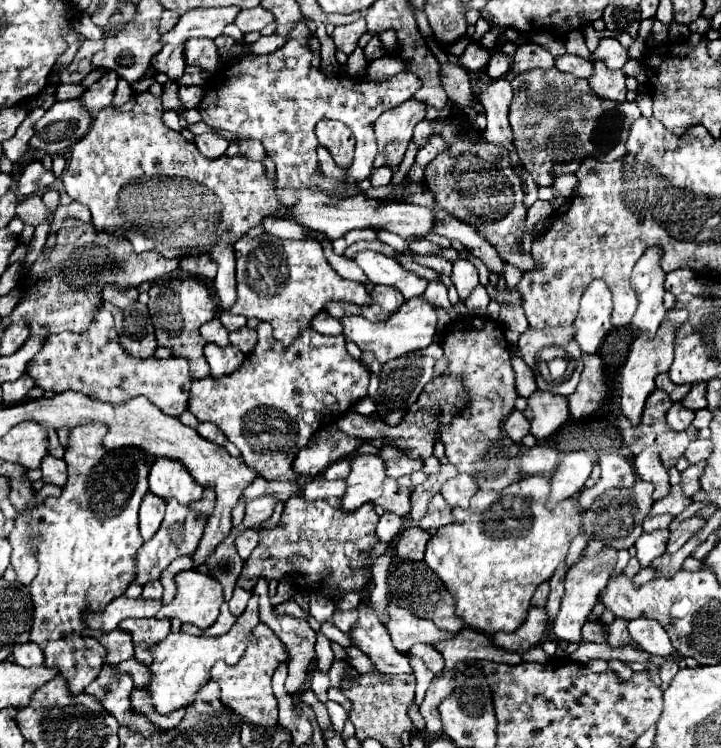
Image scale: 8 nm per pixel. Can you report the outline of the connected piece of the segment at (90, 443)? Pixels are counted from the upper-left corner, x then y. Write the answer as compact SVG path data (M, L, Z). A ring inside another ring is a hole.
M92 421L92 423L82 423L82 425L76 425L72 431L70 431L70 437L68 437L68 447L66 447L64 454L64 461L68 465L68 481L66 485L62 487L62 495L60 497L48 497L40 507L34 509L34 517L32 517L32 525L34 529L38 529L38 545L36 545L36 559L38 559L38 575L34 577L34 581L30 583L30 593L32 593L32 601L34 601L34 625L32 625L32 631L30 631L30 641L34 641L42 651L44 651L44 657L46 657L46 667L56 667L58 669L58 675L62 675L68 683L68 689L70 689L70 695L80 695L100 673L102 665L104 665L104 647L92 639L92 637L82 637L82 629L86 629L84 621L82 621L82 611L84 609L92 609L92 611L100 611L100 607L106 607L112 599L120 597L126 587L132 583L134 579L134 557L136 557L136 551L142 547L142 537L140 537L140 531L138 531L138 507L142 503L142 497L146 495L148 491L148 471L150 471L150 461L148 461L148 455L146 451L138 449L138 447L120 447L120 449L106 449L102 445L102 439L106 435L108 427L100 421Z

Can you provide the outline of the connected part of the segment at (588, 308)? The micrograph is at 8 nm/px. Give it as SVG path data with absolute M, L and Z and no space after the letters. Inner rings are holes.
M594 279L580 299L580 311L574 319L574 341L584 353L596 353L602 339L614 328L611 322L612 295L604 281Z

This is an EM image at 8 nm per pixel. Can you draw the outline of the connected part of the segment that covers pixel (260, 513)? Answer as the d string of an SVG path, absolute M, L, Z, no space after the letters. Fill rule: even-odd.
M270 493L270 495L262 495L262 497L254 499L254 501L250 501L250 503L246 505L244 525L246 525L248 529L256 529L256 527L260 527L260 523L266 521L266 519L272 515L276 503L280 503L280 499L278 499L278 495L274 495L274 493Z

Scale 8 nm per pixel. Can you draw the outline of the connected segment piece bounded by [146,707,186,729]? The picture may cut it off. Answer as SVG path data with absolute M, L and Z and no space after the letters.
M184 707L172 711L172 713L168 713L168 715L156 715L152 709L146 711L146 715L150 717L150 721L154 721L156 725L160 725L160 729L174 729L174 727L178 727L178 723L182 721L184 713L186 713Z

